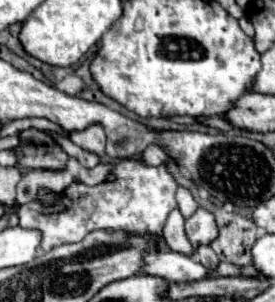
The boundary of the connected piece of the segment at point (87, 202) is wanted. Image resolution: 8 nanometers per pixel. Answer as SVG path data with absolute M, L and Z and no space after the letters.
M122 159L114 167L116 181L106 181L94 187L84 183L72 183L60 201L46 207L38 201L30 201L20 207L20 225L26 229L42 229L42 251L64 243L76 243L94 229L124 229L128 233L162 233L168 213L176 207L174 193L178 183L166 171L166 165L148 167L138 159Z

